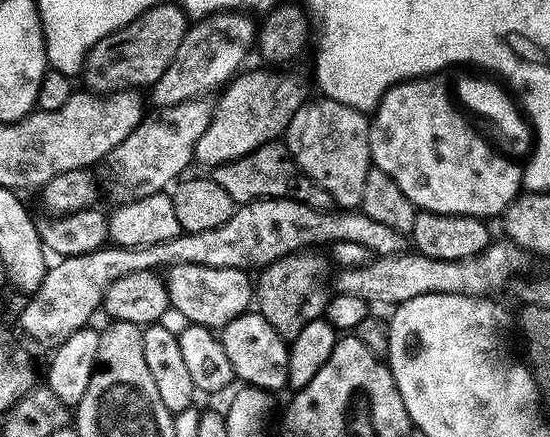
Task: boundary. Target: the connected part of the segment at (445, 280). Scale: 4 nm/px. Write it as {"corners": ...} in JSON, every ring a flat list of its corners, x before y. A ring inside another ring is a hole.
{"corners":[[504,240,498,242,489,245,488,249,478,256,457,262,434,260,415,252,376,256,365,266,341,269,337,278,335,275,334,286,341,294,359,296,373,307,388,306,387,308,398,307,406,300,423,294,492,296,497,293,495,290,500,290,507,284,508,278,523,268,524,258,526,258,525,251,520,247]]}

